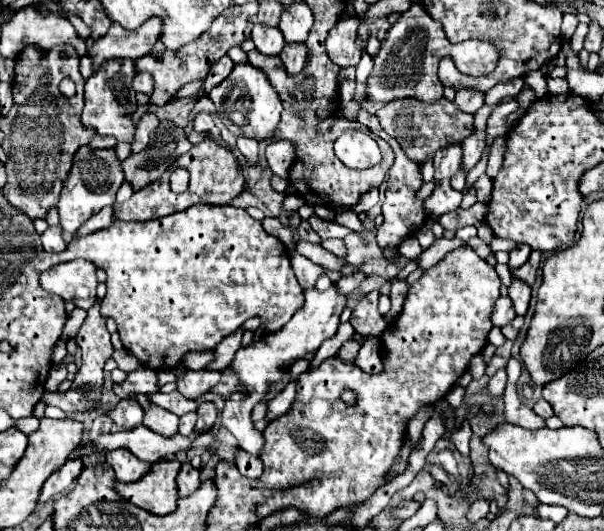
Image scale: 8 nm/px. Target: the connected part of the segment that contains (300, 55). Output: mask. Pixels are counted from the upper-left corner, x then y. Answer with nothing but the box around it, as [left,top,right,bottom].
[279,45,307,75]

